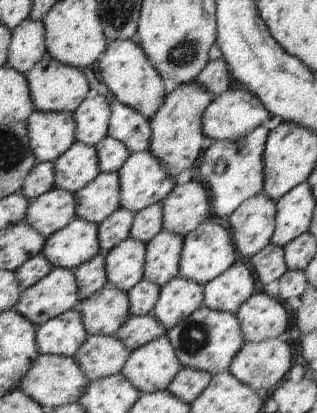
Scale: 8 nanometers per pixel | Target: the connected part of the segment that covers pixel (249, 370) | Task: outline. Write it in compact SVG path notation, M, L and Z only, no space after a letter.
M279 339L245 343L227 372L239 382L264 394L284 378L294 364L290 346Z

